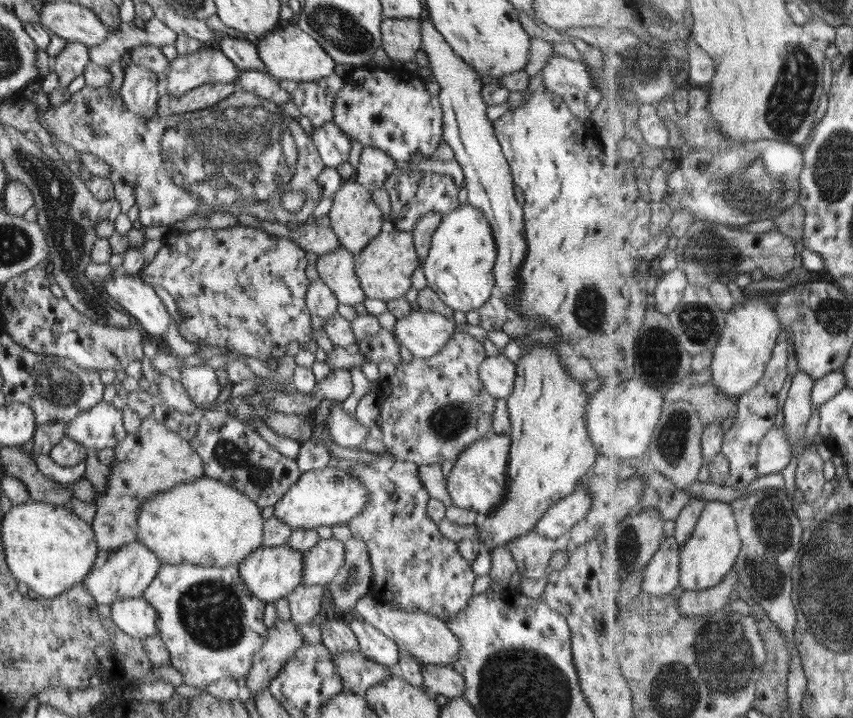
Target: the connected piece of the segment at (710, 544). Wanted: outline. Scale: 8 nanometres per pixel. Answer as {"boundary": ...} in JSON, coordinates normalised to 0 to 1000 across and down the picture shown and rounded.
{"boundary":[[[848,696],[831,698],[814,748],[807,759],[801,760],[800,816],[804,822],[825,822],[842,816],[860,794],[871,766],[872,749],[869,747],[860,703]]]}

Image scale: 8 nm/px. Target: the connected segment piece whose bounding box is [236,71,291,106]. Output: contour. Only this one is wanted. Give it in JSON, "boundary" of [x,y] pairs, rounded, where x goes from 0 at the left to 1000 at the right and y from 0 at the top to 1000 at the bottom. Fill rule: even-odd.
{"boundary":[[[279,99],[277,114],[279,123],[293,127],[321,143],[333,146],[341,139],[341,131],[332,124],[326,111],[320,110],[314,102],[301,99]]]}

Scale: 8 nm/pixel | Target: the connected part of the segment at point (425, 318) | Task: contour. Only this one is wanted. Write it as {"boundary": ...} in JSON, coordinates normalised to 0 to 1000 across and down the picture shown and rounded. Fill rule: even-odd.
{"boundary":[[[483,432],[479,439],[467,444],[461,465],[469,482],[481,487],[488,499],[502,499],[516,490],[531,468],[532,444],[506,433]]]}

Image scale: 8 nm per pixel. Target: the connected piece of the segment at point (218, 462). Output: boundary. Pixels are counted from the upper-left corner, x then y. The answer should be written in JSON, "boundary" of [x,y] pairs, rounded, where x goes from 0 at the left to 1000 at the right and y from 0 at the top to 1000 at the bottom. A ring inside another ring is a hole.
{"boundary":[[[249,570],[232,579],[232,603],[222,618],[234,634],[242,664],[279,681],[306,709],[322,705],[352,666],[346,641],[325,630],[306,610],[298,592]]]}

